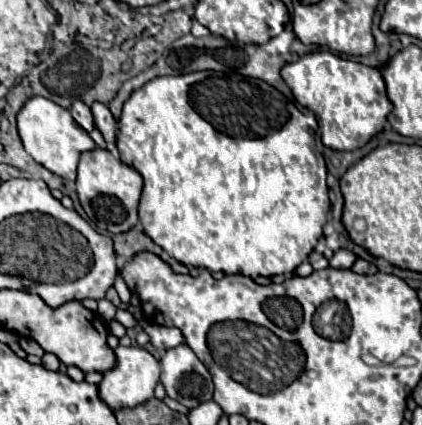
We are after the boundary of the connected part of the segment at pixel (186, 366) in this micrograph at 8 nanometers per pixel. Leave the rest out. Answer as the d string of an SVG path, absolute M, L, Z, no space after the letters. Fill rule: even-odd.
M179 344L177 348L171 348L163 354L163 358L161 358L161 384L165 386L165 392L169 398L181 402L187 408L197 408L201 402L207 402L213 398L211 374L187 344Z

